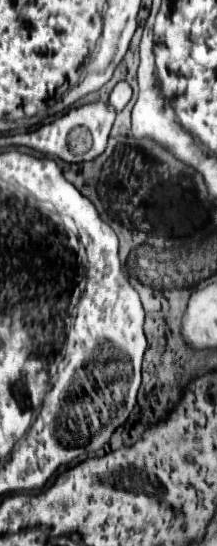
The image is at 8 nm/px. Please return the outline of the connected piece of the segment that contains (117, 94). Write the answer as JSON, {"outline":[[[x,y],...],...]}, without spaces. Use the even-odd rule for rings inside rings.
{"outline":[[[120,81],[120,83],[116,83],[116,87],[110,93],[110,103],[114,105],[116,111],[122,111],[126,107],[126,103],[130,101],[130,97],[132,97],[132,87],[126,81]]]}

